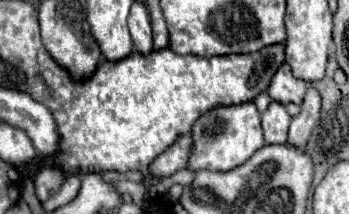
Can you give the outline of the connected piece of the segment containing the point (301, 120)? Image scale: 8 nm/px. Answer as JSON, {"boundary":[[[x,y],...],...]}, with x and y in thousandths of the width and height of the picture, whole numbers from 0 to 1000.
{"boundary":[[[888,411],[865,477],[865,523],[848,551],[837,551],[819,673],[842,692],[871,692],[911,551],[917,551],[917,439],[900,411]]]}

